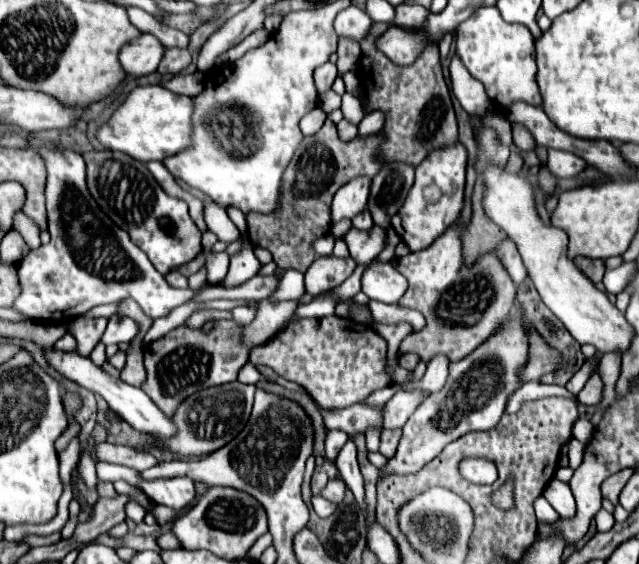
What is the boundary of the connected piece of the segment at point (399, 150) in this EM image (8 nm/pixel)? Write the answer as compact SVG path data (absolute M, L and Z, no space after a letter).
M374 24L370 34L360 42L362 58L356 68L358 80L368 98L366 112L382 110L386 114L384 130L388 140L384 142L384 148L380 148L380 156L384 156L388 162L404 162L416 168L424 158L428 158L430 152L454 146L458 142L458 124L450 92L442 76L438 46L432 44L426 48L412 66L392 64L374 48L374 40L384 34L386 28L388 24Z

